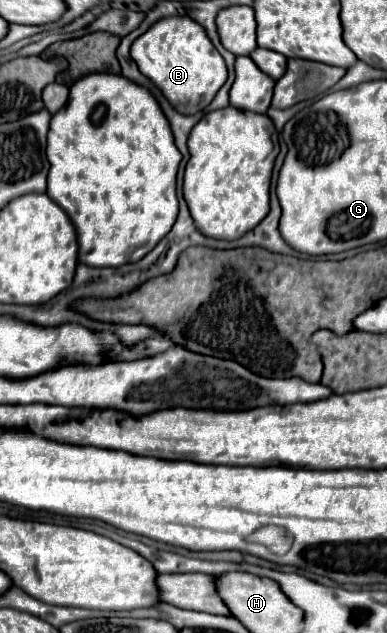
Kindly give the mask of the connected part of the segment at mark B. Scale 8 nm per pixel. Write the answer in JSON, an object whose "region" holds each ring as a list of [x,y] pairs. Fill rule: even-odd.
{"region":[[[170,16],[152,24],[140,38],[134,40],[130,54],[140,72],[146,74],[182,114],[204,110],[228,76],[224,58],[216,52],[204,28],[186,16]]]}

